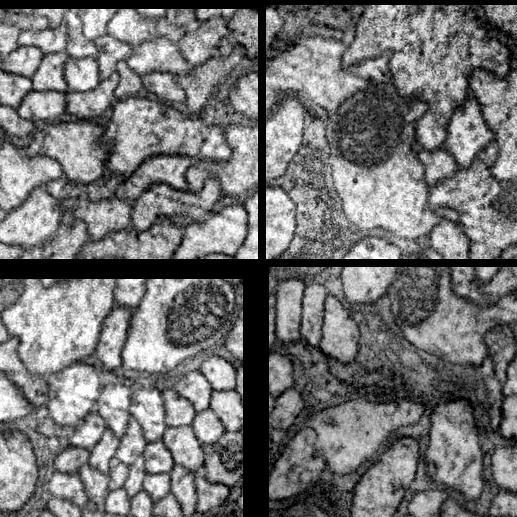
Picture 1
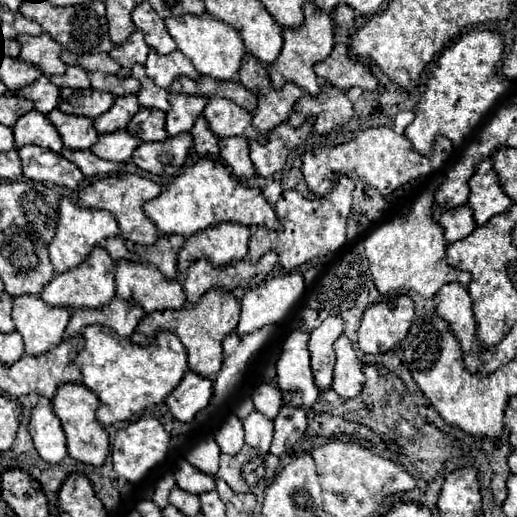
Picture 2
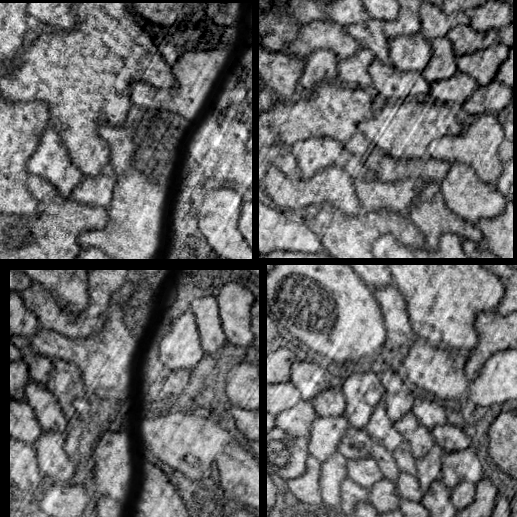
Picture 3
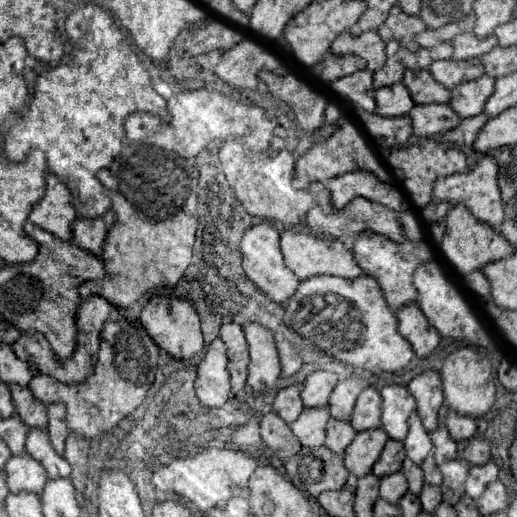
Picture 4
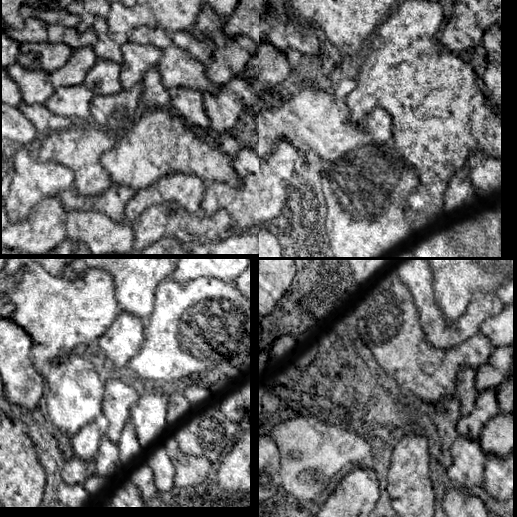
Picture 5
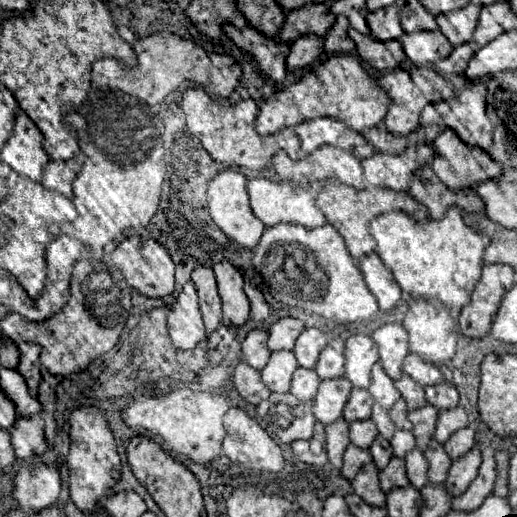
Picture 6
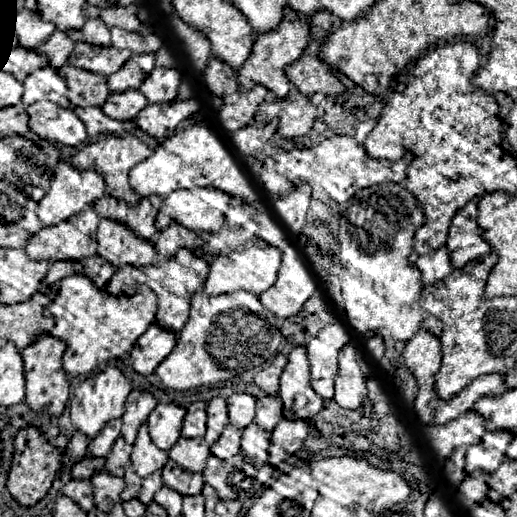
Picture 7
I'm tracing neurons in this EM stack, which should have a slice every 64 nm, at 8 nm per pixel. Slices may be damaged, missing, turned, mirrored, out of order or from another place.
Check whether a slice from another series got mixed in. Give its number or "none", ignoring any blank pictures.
none

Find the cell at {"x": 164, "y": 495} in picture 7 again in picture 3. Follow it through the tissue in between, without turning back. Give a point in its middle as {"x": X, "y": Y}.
{"x": 364, "y": 473}

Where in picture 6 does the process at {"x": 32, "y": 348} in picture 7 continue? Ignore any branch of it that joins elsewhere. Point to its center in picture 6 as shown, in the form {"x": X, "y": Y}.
{"x": 475, "y": 319}

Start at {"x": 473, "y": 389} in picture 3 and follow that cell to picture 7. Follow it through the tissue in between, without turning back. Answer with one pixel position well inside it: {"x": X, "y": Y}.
{"x": 8, "y": 387}

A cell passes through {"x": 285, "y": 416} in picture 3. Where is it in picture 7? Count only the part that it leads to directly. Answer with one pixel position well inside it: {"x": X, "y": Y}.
{"x": 227, "y": 447}

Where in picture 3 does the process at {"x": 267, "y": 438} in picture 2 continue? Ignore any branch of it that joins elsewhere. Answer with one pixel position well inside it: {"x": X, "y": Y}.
{"x": 277, "y": 397}

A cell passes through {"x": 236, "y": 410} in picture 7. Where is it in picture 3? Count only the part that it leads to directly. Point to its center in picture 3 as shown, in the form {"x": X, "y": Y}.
{"x": 273, "y": 367}

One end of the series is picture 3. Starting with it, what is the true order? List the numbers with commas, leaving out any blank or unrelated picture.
3, 1, 6, 4, 5, 2, 7

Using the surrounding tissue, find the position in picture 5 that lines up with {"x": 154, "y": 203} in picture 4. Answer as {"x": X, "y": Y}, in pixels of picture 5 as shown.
{"x": 366, "y": 198}

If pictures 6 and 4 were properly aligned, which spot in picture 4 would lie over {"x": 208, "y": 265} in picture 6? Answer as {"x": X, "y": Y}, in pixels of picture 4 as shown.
{"x": 238, "y": 318}

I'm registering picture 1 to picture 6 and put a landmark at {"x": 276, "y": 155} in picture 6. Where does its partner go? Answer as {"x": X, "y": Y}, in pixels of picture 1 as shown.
{"x": 212, "y": 189}

